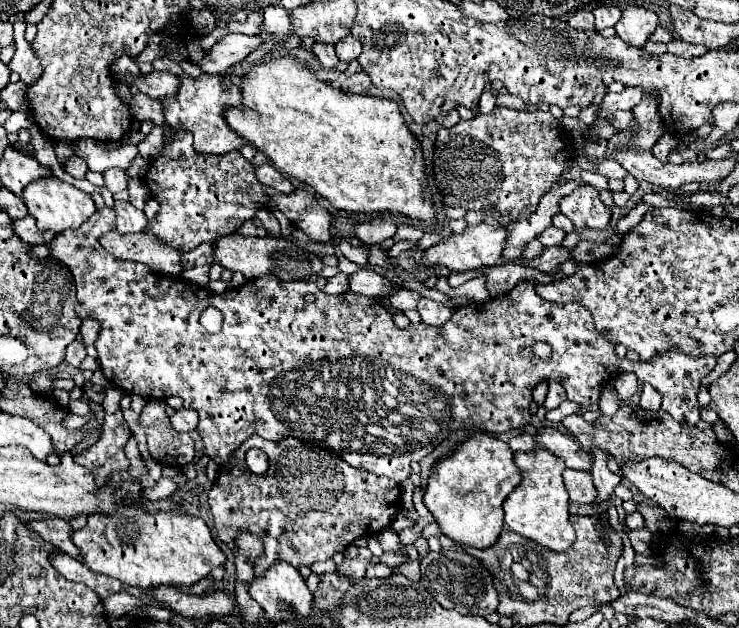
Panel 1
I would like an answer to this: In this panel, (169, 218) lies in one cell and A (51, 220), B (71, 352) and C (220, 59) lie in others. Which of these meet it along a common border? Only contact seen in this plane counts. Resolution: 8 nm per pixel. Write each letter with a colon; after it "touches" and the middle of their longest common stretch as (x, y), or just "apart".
A: apart
B: apart
C: apart

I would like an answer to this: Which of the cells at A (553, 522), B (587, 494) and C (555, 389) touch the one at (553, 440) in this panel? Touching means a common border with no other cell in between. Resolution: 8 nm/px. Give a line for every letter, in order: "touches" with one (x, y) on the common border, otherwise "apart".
A: touches (552, 453)
B: touches (577, 469)
C: apart

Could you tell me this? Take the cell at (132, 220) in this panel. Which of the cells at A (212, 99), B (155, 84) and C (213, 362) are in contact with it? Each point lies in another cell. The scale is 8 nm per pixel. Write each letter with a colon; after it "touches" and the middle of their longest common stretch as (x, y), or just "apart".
A: apart
B: apart
C: touches (115, 218)

